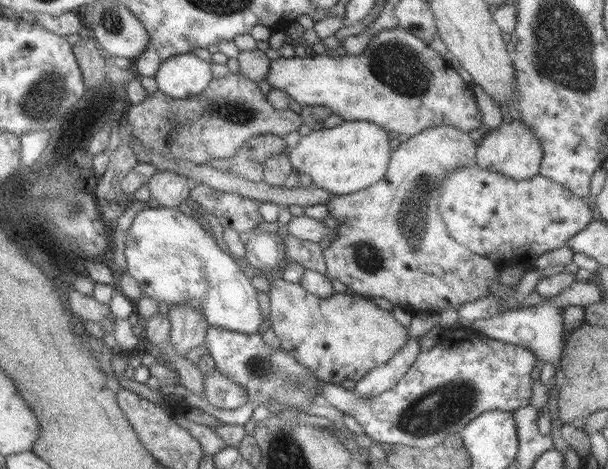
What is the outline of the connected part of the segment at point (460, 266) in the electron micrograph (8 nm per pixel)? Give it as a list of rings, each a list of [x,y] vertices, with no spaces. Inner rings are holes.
[[[450,125],[435,126],[430,128],[423,128],[420,132],[409,136],[404,142],[399,142],[396,150],[391,152],[387,172],[383,174],[380,180],[377,180],[371,186],[360,189],[359,191],[343,194],[332,195],[330,200],[326,201],[326,208],[328,209],[328,216],[336,218],[337,226],[335,230],[337,235],[330,241],[329,245],[323,249],[323,261],[326,267],[326,276],[331,280],[339,280],[347,288],[347,292],[352,292],[354,295],[360,295],[365,298],[372,298],[379,296],[391,302],[393,306],[399,306],[402,310],[410,312],[411,314],[417,312],[428,311],[431,314],[438,313],[447,308],[457,310],[466,302],[478,300],[482,296],[486,296],[489,292],[490,283],[497,278],[500,269],[489,258],[474,254],[468,248],[458,244],[449,234],[446,225],[443,223],[440,214],[438,214],[438,202],[440,198],[439,186],[453,170],[462,168],[463,166],[475,165],[475,156],[477,149],[477,141],[468,137],[468,133],[458,130],[456,127]]]

